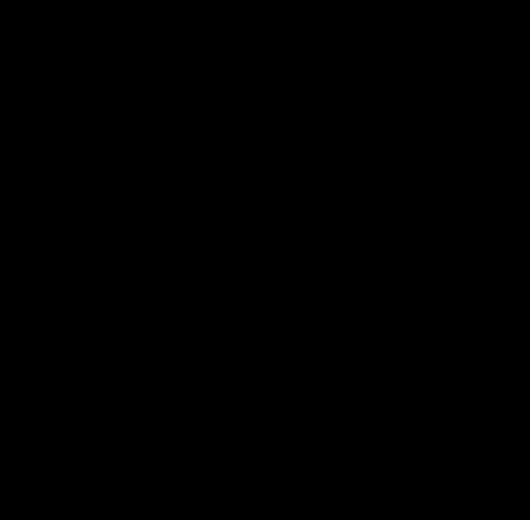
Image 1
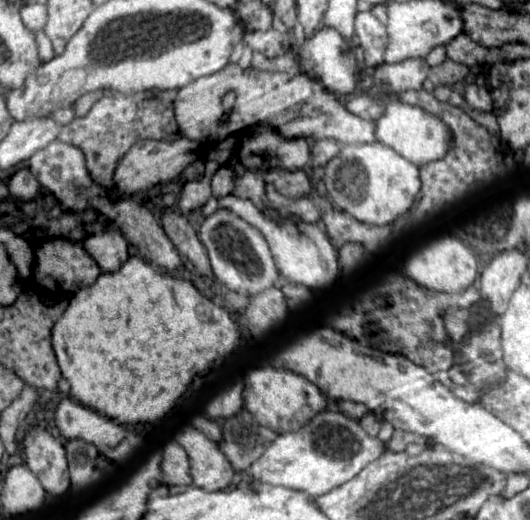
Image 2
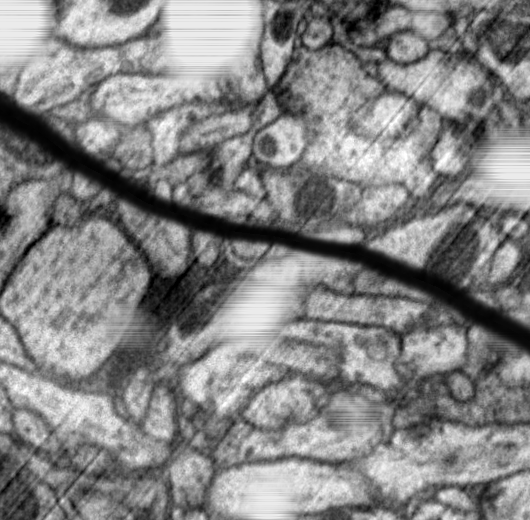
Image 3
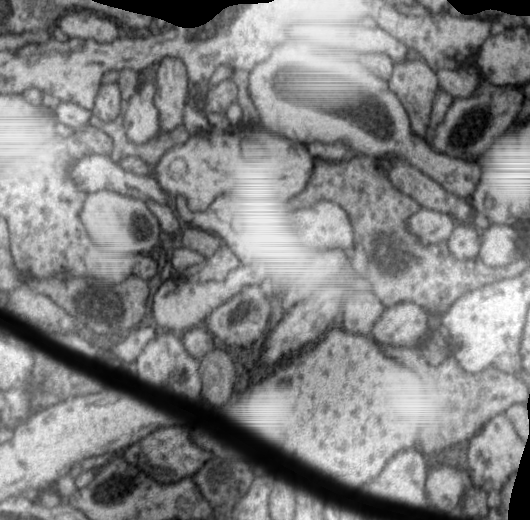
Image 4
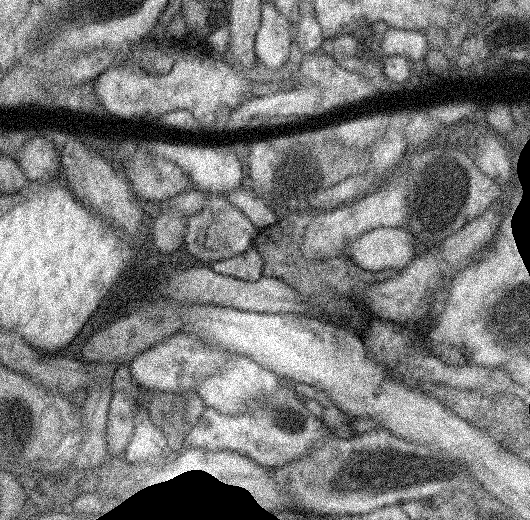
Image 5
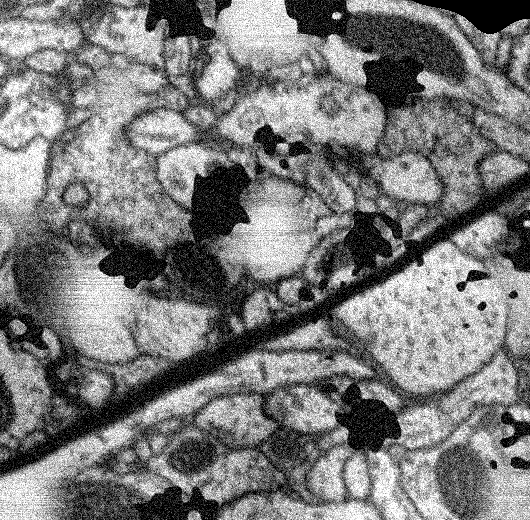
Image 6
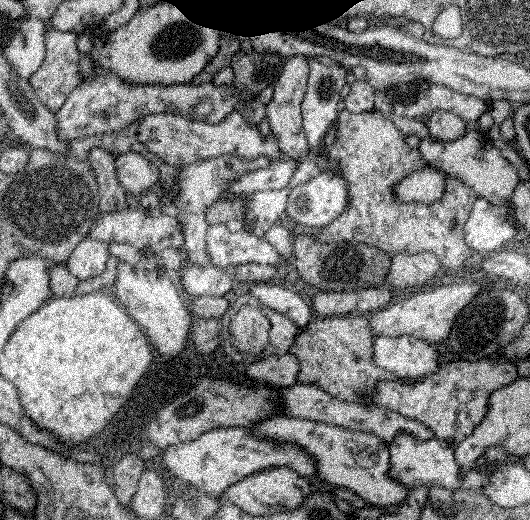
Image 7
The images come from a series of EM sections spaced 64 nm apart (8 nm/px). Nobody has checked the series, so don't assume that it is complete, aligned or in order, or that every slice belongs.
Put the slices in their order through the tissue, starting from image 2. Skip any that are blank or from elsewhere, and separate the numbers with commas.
2, 6, 4, 5, 7, 3

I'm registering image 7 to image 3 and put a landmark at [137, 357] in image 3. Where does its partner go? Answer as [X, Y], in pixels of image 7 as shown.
[132, 432]

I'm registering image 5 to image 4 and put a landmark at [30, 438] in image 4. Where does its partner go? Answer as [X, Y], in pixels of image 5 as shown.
[369, 369]

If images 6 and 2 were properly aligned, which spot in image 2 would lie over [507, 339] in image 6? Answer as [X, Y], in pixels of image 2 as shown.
[58, 375]

